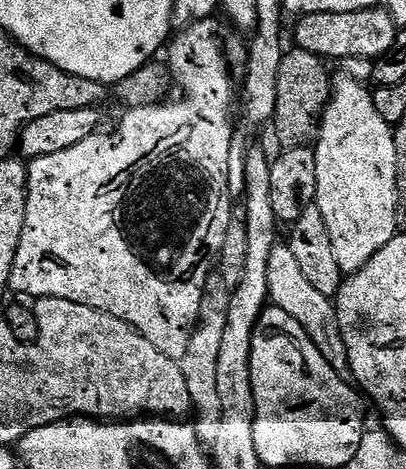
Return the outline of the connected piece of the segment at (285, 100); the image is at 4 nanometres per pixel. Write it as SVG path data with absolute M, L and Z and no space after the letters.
M299 46L292 50L286 50L281 56L275 113L271 120L271 127L277 130L277 139L282 143L280 146L285 149L303 147L316 140L331 90L331 71L325 68L328 67L326 60L315 53L307 53Z

